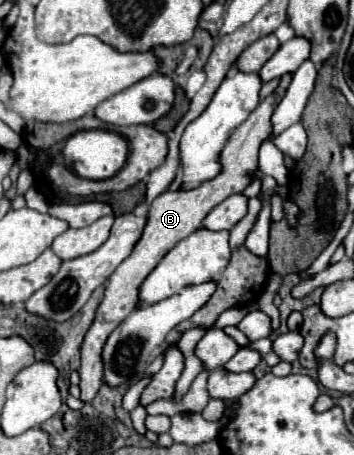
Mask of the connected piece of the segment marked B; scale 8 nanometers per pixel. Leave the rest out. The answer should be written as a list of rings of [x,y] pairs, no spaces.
[[[282,75],[280,85],[274,89],[274,93],[268,95],[264,99],[264,103],[260,103],[250,113],[246,123],[242,123],[242,127],[238,127],[238,131],[234,131],[234,135],[230,135],[230,143],[226,145],[226,151],[222,151],[222,175],[214,177],[210,183],[202,183],[202,187],[198,187],[198,191],[164,191],[150,205],[142,237],[136,241],[130,257],[124,259],[118,265],[118,269],[110,275],[106,291],[104,291],[104,299],[96,309],[94,323],[88,329],[88,333],[84,335],[84,341],[80,347],[82,363],[78,369],[78,373],[80,373],[80,399],[84,403],[90,403],[96,397],[98,389],[102,387],[102,355],[100,355],[102,347],[104,347],[108,335],[138,307],[138,291],[140,291],[142,281],[150,275],[150,271],[162,261],[162,257],[178,241],[182,241],[184,237],[188,237],[190,233],[194,233],[202,225],[202,219],[218,203],[222,203],[230,195],[242,193],[246,189],[246,185],[250,183],[250,179],[246,179],[246,171],[254,171],[254,167],[258,167],[260,143],[270,137],[270,115],[272,115],[274,107],[278,105],[278,99],[282,99],[282,95],[286,93],[288,85],[290,85],[290,75]]]

